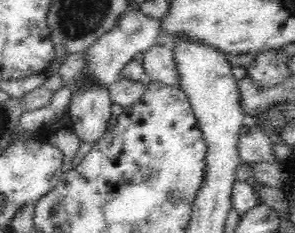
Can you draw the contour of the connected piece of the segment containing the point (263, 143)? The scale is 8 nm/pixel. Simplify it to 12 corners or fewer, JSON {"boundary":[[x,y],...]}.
{"boundary":[[244,123],[239,129],[240,161],[276,163],[275,139]]}

